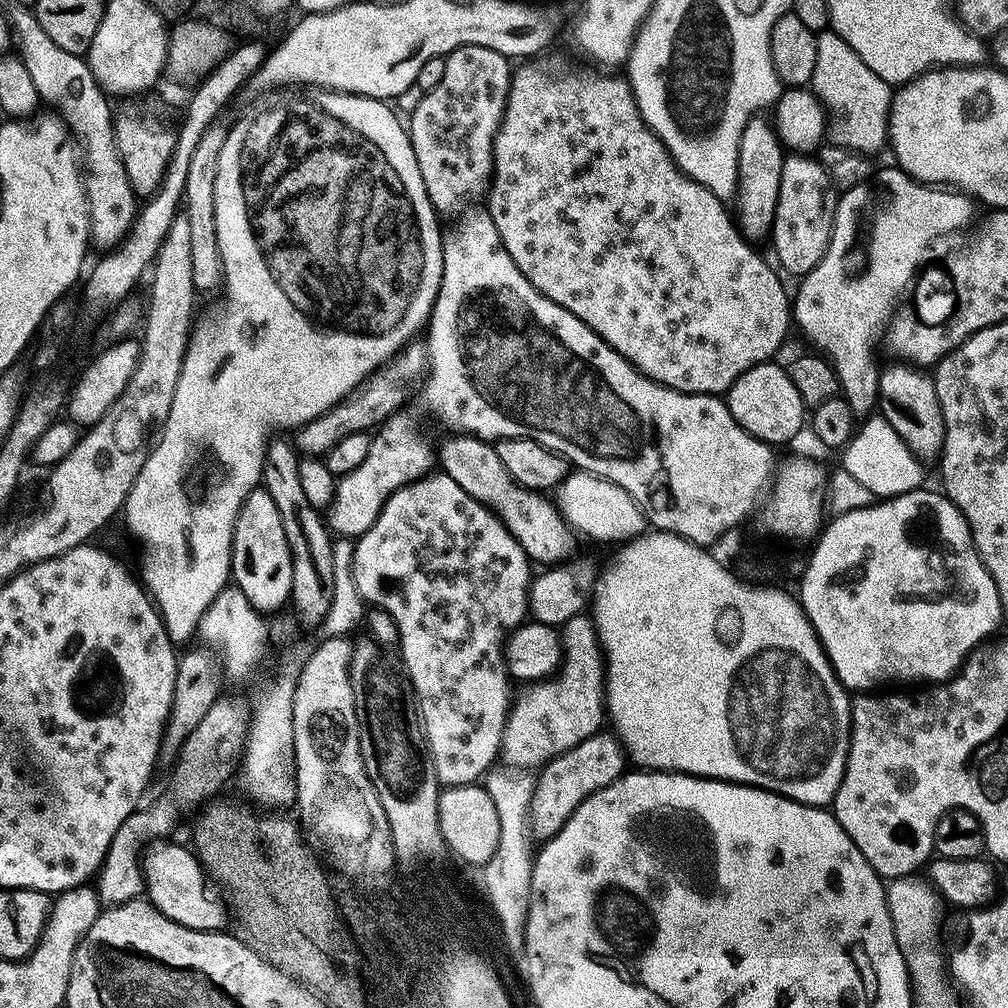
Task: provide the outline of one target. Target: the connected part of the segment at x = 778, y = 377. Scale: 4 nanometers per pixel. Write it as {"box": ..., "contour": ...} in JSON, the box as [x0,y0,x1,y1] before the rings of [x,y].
{"box":[726,362,806,446],"contour":[[[776,362],[755,364],[746,370],[726,393],[726,403],[730,414],[754,438],[764,444],[779,446],[792,440],[806,428],[806,405],[802,402],[802,394],[790,382],[787,367],[776,365]]]}

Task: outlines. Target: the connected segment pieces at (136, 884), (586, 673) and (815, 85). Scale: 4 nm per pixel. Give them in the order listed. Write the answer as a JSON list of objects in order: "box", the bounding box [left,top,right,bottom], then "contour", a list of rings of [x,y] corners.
[{"box":[96,696,251,905],"contour":[[[221,696],[214,702],[201,722],[183,742],[174,763],[172,776],[160,796],[147,807],[132,812],[115,832],[108,848],[107,858],[96,878],[97,896],[103,905],[124,904],[141,897],[146,890],[142,851],[150,842],[165,839],[179,822],[184,810],[195,811],[215,799],[239,769],[243,748],[247,740],[251,713],[240,701]]]},{"box":[502,614,606,770],"contour":[[[581,614],[570,618],[562,625],[562,663],[558,671],[543,679],[529,683],[515,693],[511,708],[508,709],[508,721],[504,727],[504,742],[502,745],[502,760],[512,770],[536,770],[560,756],[566,750],[578,746],[578,742],[586,742],[595,732],[601,731],[606,724],[606,701],[604,685],[592,684],[591,660],[599,661],[600,639],[596,636],[596,625],[587,615]]]},{"box":[810,31,894,155],"contour":[[[836,31],[819,33],[816,45],[818,55],[810,86],[831,116],[828,122],[829,141],[840,148],[874,155],[874,152],[887,145],[889,110],[894,95],[891,85],[874,74],[874,70],[870,70],[858,58],[857,52]]]}]

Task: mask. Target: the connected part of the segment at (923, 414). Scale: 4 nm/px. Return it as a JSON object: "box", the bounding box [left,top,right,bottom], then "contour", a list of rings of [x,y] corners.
{"box":[878,362,946,462],"contour":[[[892,362],[888,369],[885,367],[880,374],[878,412],[886,422],[890,422],[890,426],[894,426],[894,434],[906,442],[917,460],[936,462],[944,449],[946,422],[942,418],[935,379],[924,372],[927,371],[907,362]]]}

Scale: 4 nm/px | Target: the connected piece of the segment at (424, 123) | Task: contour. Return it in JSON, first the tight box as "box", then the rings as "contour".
{"box":[407,53,513,217],"contour":[[[450,53],[445,59],[442,82],[432,92],[425,92],[419,97],[420,101],[412,112],[412,121],[407,121],[408,136],[412,139],[414,158],[418,162],[418,179],[424,183],[423,195],[430,198],[441,217],[459,217],[479,205],[476,203],[479,200],[481,203],[492,187],[494,144],[504,121],[513,71],[510,60],[500,53],[496,56],[454,56]]]}

